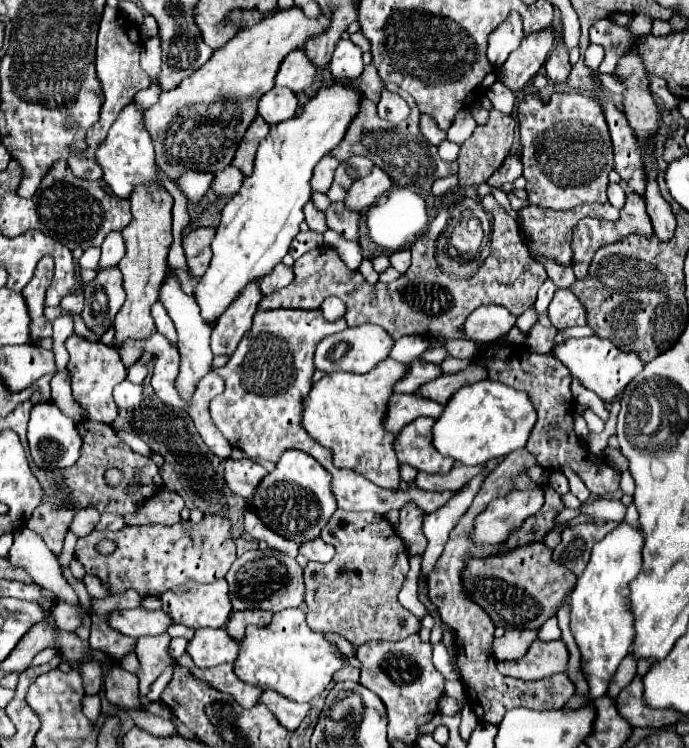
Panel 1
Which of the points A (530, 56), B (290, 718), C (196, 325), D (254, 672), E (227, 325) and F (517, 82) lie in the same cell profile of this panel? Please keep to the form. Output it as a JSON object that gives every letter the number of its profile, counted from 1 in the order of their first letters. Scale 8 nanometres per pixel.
{"A":1,"B":2,"C":3,"D":4,"E":5,"F":1}

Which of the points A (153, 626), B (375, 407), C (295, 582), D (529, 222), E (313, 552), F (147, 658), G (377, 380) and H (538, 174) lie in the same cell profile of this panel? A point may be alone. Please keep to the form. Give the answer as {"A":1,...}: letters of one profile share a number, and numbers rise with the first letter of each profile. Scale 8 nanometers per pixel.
{"A":1,"B":2,"C":3,"D":4,"E":5,"F":6,"G":2,"H":7}

